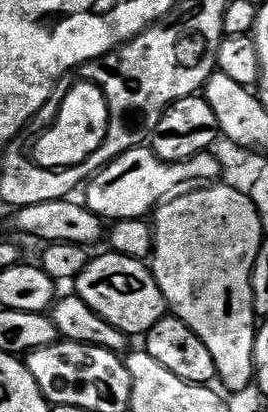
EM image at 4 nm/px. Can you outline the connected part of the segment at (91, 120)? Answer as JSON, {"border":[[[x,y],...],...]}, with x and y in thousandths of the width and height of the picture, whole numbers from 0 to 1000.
{"border":[[[295,194],[224,240],[220,272],[201,301],[172,308],[123,354],[119,391],[168,413],[284,410],[336,381],[366,376],[369,359],[399,340],[414,274],[388,223],[351,199]]]}

